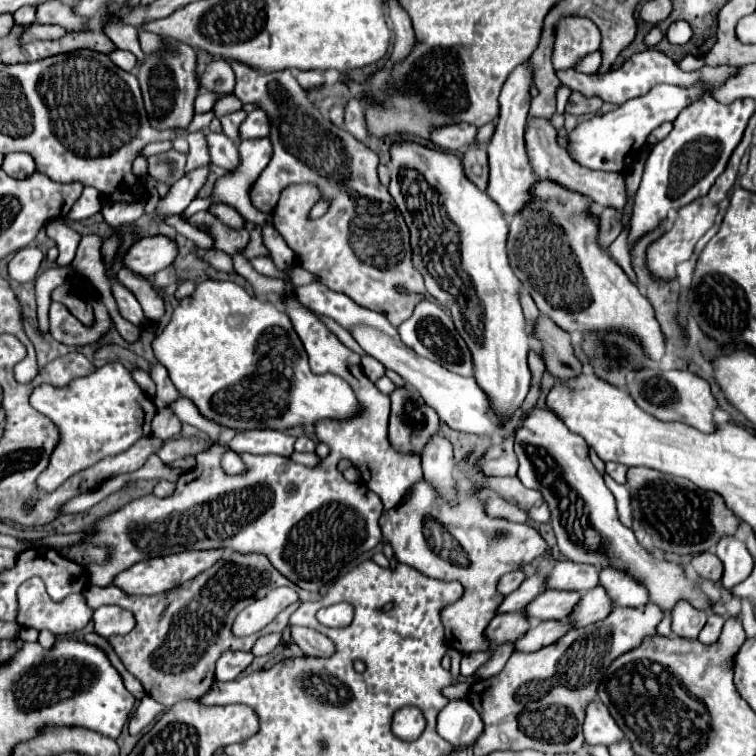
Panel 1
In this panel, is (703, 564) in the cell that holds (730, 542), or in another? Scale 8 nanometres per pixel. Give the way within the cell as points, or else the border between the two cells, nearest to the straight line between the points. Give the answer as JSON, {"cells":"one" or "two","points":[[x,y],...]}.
{"cells":"two","points":[[713,551],[714,554],[717,555],[717,557],[721,560],[721,563],[723,564],[723,576],[721,577],[719,585]]}

